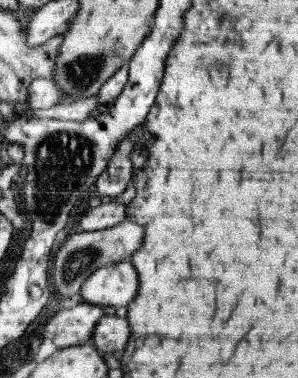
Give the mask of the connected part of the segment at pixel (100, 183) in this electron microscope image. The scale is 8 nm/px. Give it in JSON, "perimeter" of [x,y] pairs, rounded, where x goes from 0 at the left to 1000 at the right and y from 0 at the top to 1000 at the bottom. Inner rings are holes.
{"perimeter":[[[419,360],[399,376],[386,407],[372,413],[362,444],[352,444],[352,455],[326,471],[319,513],[332,521],[366,519],[366,524],[386,526],[419,508],[440,471],[456,458],[446,434],[440,434],[443,399],[446,376],[433,360]]]}

